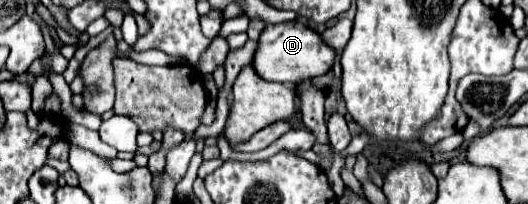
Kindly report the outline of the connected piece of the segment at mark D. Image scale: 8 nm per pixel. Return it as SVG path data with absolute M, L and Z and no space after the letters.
M284 22L284 24L268 24L258 38L258 48L252 60L254 70L260 78L268 82L282 82L282 84L300 84L304 80L316 78L326 74L336 58L336 50L328 48L320 36L306 28L300 22Z

